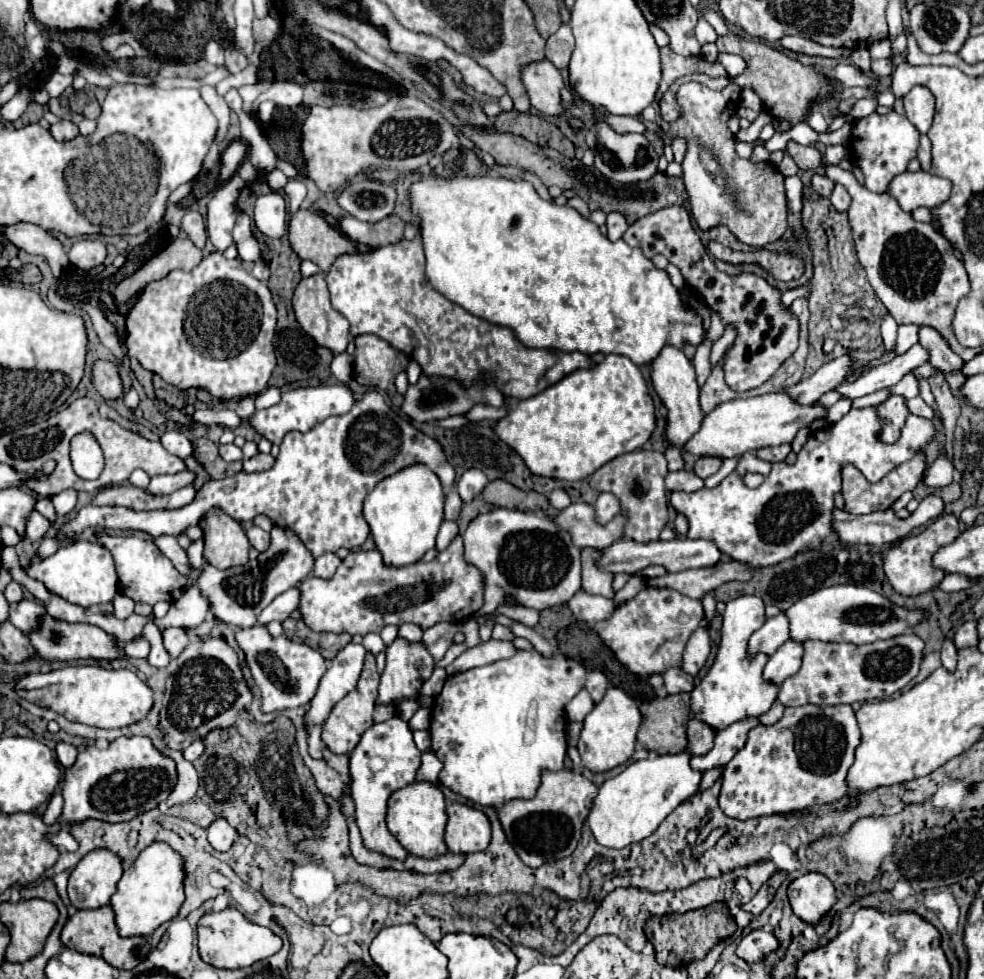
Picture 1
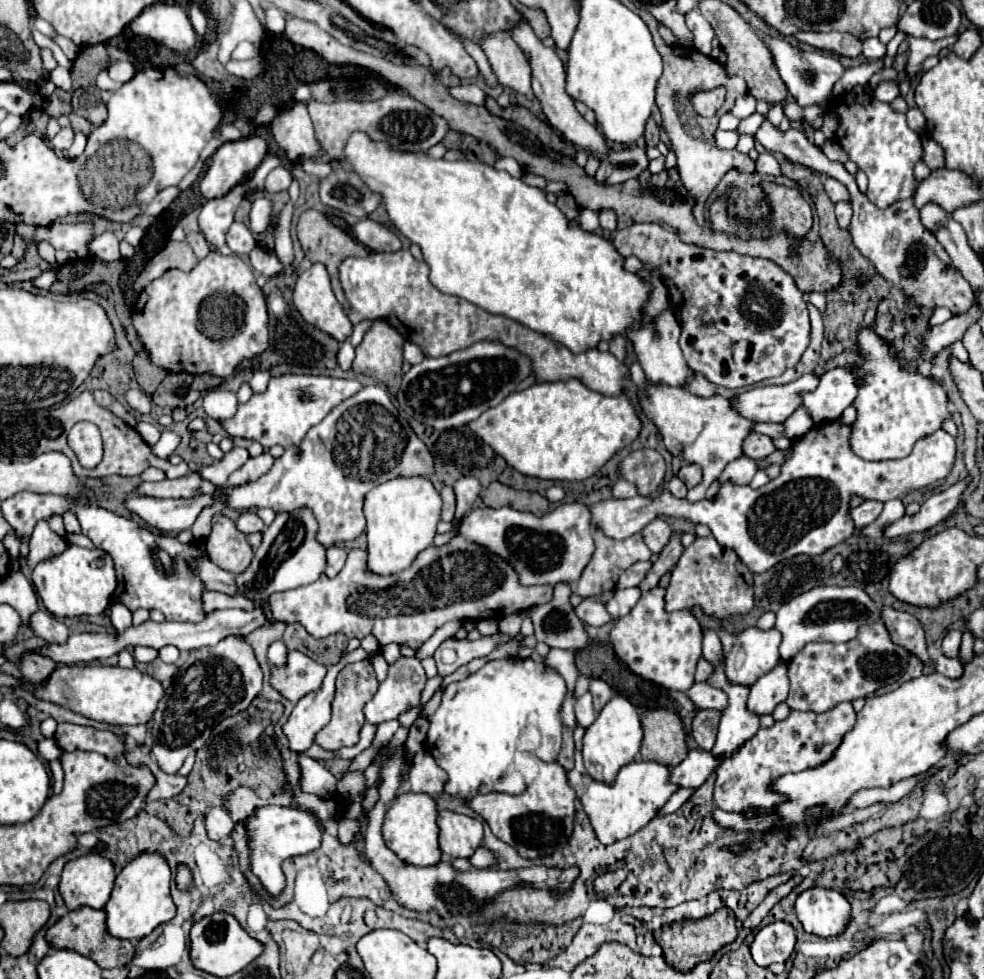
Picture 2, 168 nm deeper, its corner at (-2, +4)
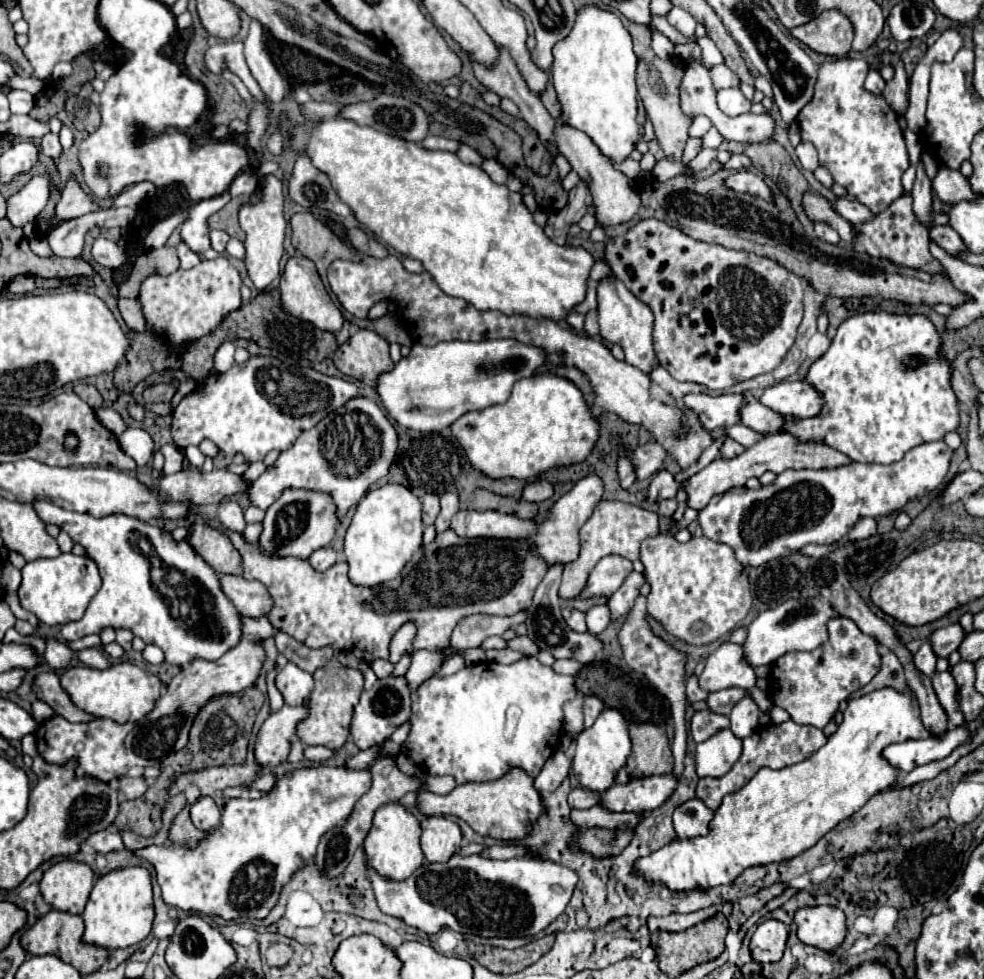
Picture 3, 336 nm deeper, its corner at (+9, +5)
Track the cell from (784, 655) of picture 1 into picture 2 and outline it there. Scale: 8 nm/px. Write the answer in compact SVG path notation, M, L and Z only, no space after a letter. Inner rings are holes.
M779 661L769 673L761 675L749 693L747 707L757 715L771 715L775 705L785 701L789 693L789 669L787 661Z

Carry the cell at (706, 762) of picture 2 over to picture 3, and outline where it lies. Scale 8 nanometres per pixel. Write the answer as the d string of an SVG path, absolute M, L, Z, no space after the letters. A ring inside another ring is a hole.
M672 774L632 778L624 784L614 784L600 794L600 806L608 812L652 812L666 802L668 794L678 786Z

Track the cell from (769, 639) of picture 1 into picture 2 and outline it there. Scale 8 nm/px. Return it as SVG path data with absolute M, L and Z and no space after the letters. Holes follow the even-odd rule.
M725 627L719 629L719 637L723 643L723 651L725 651L725 671L727 671L727 679L731 679L731 683L743 683L743 685L753 685L755 679L759 679L759 675L765 675L769 669L773 669L777 665L779 657L779 645L781 645L781 633L773 627L767 631L761 631L759 627L749 627L745 629L741 635L731 635Z

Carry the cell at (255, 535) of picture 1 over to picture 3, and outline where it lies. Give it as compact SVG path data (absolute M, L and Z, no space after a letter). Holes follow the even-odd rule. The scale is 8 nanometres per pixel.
M224 500L218 504L218 520L222 526L226 526L228 530L236 530L236 532L244 532L246 522L244 522L244 514L242 508L238 506L238 502L234 500Z

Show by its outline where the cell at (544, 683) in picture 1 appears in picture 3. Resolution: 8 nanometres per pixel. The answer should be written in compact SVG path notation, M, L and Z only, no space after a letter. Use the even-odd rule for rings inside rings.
M524 656L508 666L480 662L444 678L432 676L412 694L410 734L404 748L420 770L432 776L450 774L458 780L458 784L498 780L512 768L520 768L534 778L542 770L548 754L554 750L556 744L552 742L558 742L562 734L562 704L574 696L575 677L556 674L550 666L540 664L534 656Z

